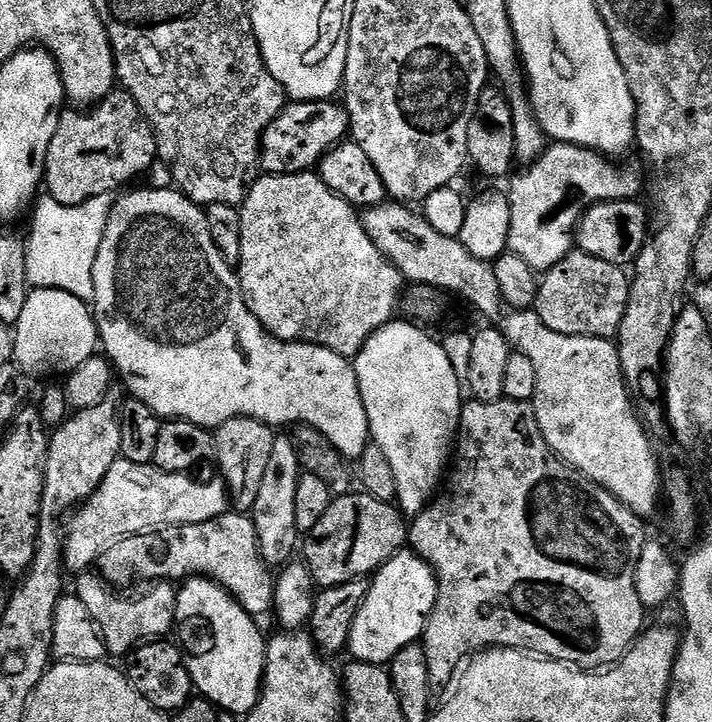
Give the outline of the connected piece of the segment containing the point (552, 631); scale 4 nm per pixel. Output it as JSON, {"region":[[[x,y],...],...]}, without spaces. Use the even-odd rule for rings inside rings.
{"region":[[[505,398],[494,402],[472,400],[465,403],[460,409],[460,431],[454,445],[454,460],[455,464],[457,460],[456,469],[454,464],[450,475],[443,481],[442,491],[427,508],[423,508],[415,516],[408,530],[411,551],[421,556],[436,576],[436,605],[422,637],[426,666],[430,670],[433,689],[447,689],[458,669],[469,657],[489,648],[519,648],[541,658],[561,660],[563,664],[573,665],[580,670],[604,670],[619,662],[628,649],[640,639],[640,633],[646,628],[646,609],[634,586],[636,563],[642,554],[642,546],[646,539],[645,521],[635,512],[631,512],[618,498],[614,498],[614,494],[610,494],[605,488],[586,479],[581,472],[575,472],[569,464],[565,464],[553,452],[546,438],[542,438],[542,430],[538,430],[538,418],[531,403],[522,400]]]}

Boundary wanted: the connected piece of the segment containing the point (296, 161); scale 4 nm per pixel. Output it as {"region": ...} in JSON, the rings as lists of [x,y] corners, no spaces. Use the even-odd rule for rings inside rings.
{"region":[[[332,100],[285,103],[260,139],[260,168],[269,176],[289,176],[315,169],[320,159],[349,135],[348,114]]]}

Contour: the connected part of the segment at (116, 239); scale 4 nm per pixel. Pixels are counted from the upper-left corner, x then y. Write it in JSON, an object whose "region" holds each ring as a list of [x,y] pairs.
{"region":[[[144,188],[141,192],[125,191],[108,215],[106,234],[102,238],[102,246],[98,246],[98,258],[94,258],[94,298],[90,301],[90,307],[96,317],[96,330],[103,355],[114,365],[119,379],[120,376],[124,379],[123,387],[128,387],[132,391],[129,393],[135,399],[146,402],[146,406],[150,406],[150,410],[154,410],[159,417],[194,422],[209,430],[215,430],[239,416],[249,416],[273,426],[309,424],[311,428],[317,428],[319,432],[326,434],[326,438],[330,438],[330,442],[344,455],[345,460],[359,461],[360,455],[370,442],[370,433],[366,406],[362,406],[362,394],[353,361],[347,356],[334,354],[334,350],[320,344],[278,340],[269,334],[260,325],[258,318],[250,314],[240,289],[239,275],[234,271],[233,265],[227,264],[222,254],[218,254],[218,246],[214,246],[214,238],[210,238],[210,230],[206,226],[204,208],[186,199],[183,192],[168,188]]]}

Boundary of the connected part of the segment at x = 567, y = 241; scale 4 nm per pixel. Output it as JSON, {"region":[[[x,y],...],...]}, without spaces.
{"region":[[[549,143],[544,151],[527,165],[525,172],[517,171],[511,177],[512,185],[506,188],[510,202],[510,238],[508,251],[518,254],[538,274],[549,272],[562,258],[573,251],[576,225],[587,208],[607,200],[630,200],[639,197],[640,172],[636,168],[615,168],[601,153],[590,148],[579,148],[577,144]]]}

